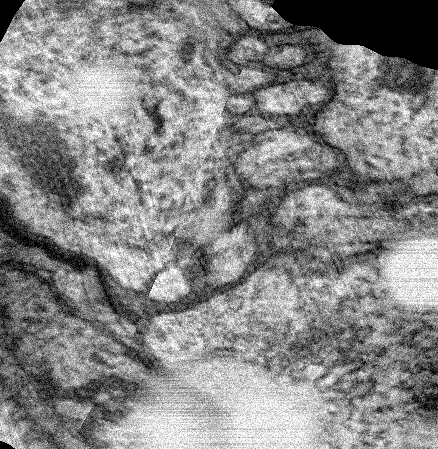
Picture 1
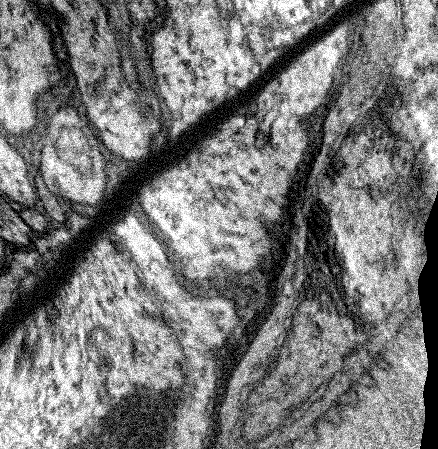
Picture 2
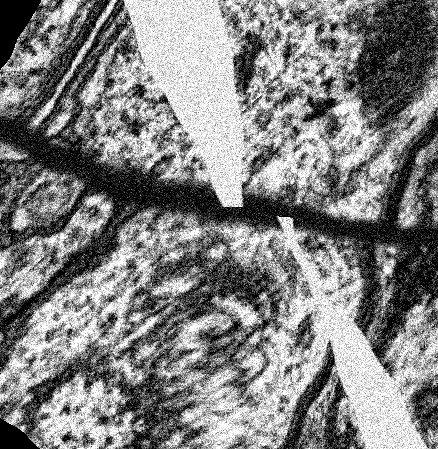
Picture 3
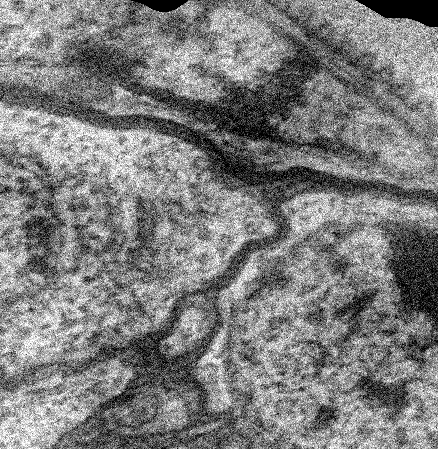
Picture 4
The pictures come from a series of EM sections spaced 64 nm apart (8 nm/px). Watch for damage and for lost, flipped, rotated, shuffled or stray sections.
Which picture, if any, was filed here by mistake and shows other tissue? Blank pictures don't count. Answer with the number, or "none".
none

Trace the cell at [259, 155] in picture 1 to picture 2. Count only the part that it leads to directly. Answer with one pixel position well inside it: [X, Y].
[64, 181]

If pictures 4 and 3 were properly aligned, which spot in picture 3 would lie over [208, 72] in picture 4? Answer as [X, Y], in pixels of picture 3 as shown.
[426, 337]

